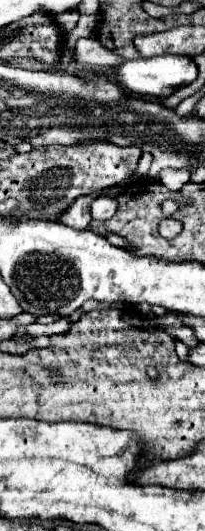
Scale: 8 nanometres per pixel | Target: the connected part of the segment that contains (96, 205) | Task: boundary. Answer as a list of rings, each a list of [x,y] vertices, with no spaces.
[[[97,197],[93,203],[91,203],[91,215],[93,219],[111,219],[117,211],[117,201],[111,199],[111,197]]]

